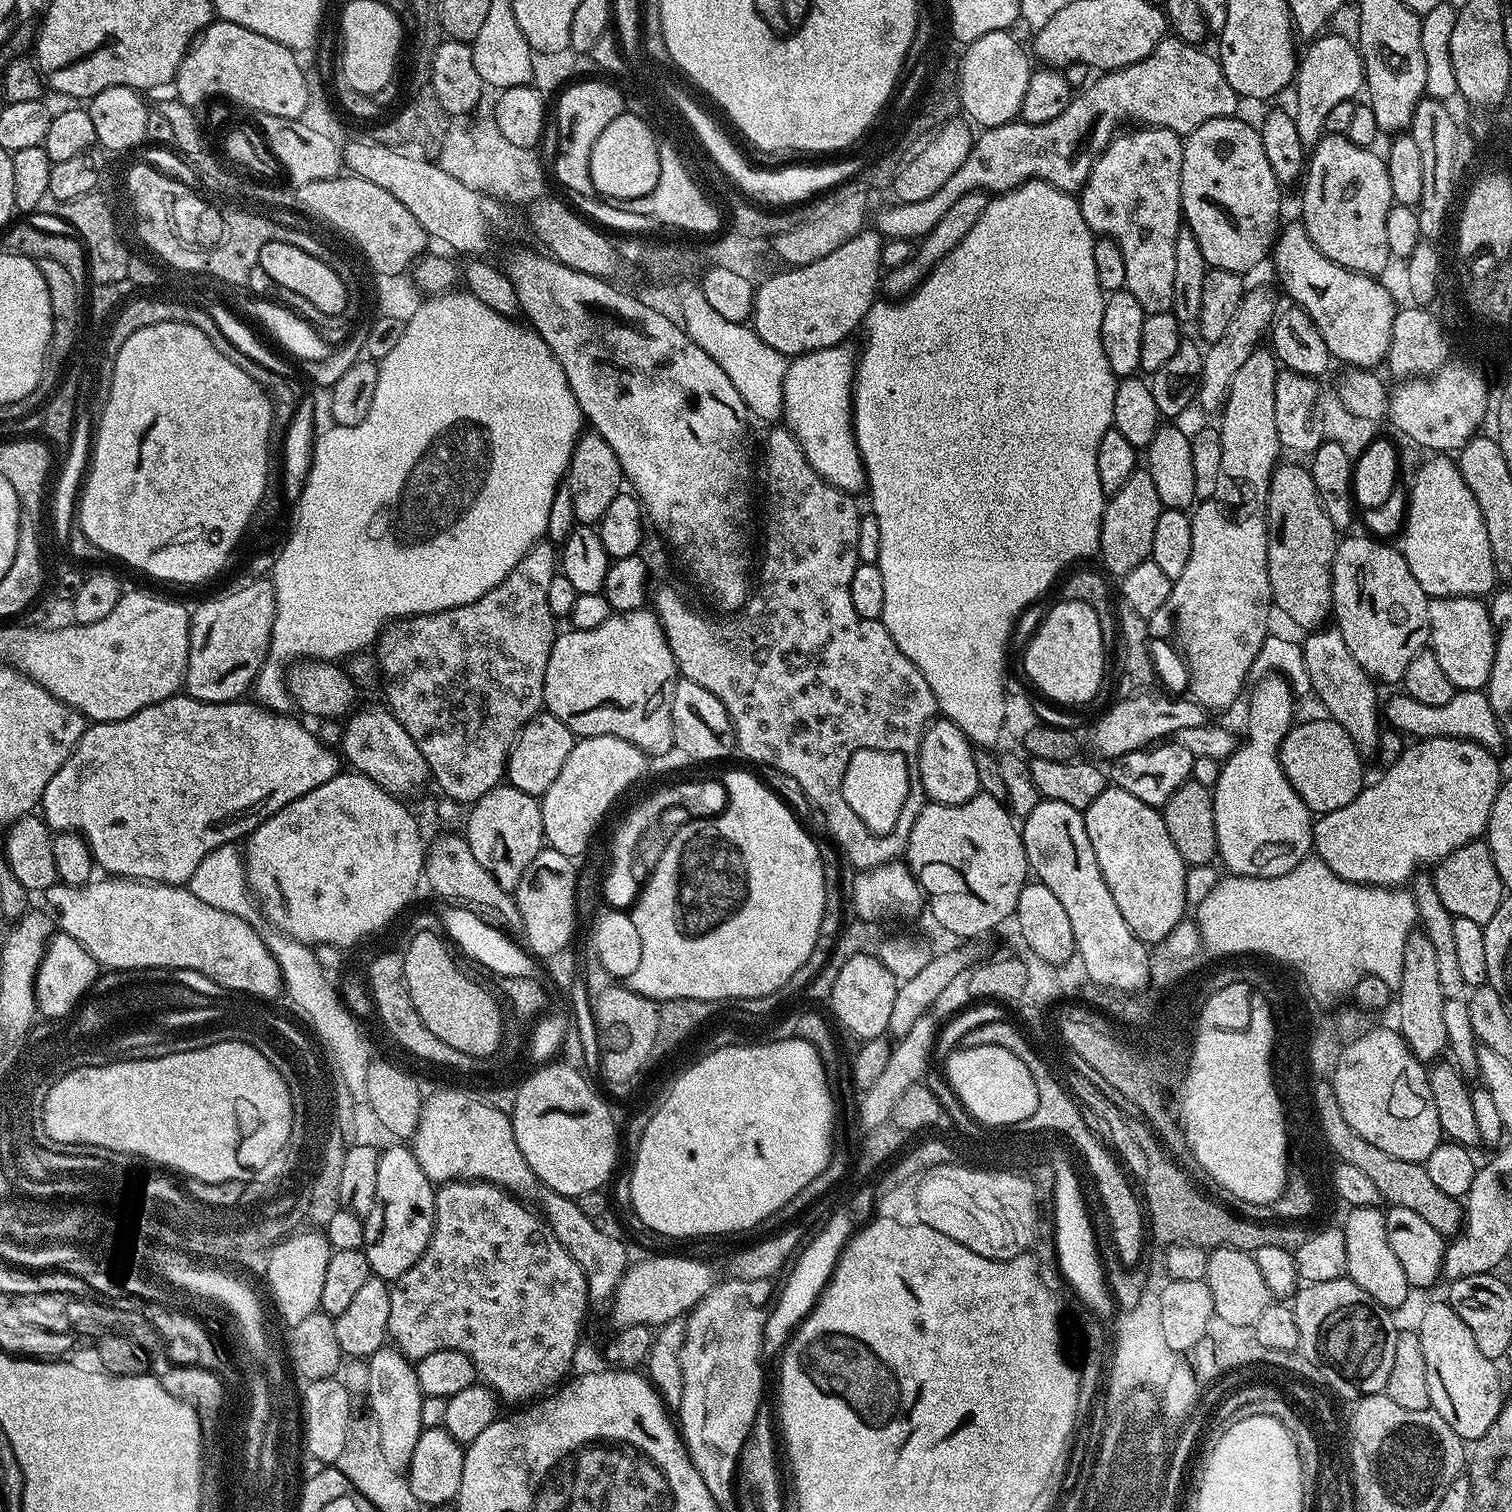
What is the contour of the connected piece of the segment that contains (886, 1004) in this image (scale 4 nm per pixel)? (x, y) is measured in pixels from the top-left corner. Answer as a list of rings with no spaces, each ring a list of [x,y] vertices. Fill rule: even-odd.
[[[865,950],[854,954],[842,966],[830,997],[832,1012],[836,1020],[860,1042],[883,1037],[888,1032],[890,1010],[894,1006],[894,994],[898,987],[897,978],[882,964],[879,957]]]

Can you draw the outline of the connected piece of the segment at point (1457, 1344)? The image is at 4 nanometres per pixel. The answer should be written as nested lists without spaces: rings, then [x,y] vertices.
[[[1446,1302],[1425,1306],[1418,1331],[1426,1357],[1426,1383],[1430,1386],[1432,1411],[1446,1418],[1446,1426],[1450,1426],[1461,1440],[1478,1441],[1498,1418],[1506,1401],[1505,1394],[1500,1393],[1497,1365],[1478,1350],[1478,1342],[1474,1342],[1470,1326],[1466,1326],[1466,1322],[1462,1322]]]

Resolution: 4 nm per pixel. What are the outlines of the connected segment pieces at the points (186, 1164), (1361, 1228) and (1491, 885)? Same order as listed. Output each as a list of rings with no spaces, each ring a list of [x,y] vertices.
[[[229,1040],[162,1057],[75,1068],[52,1084],[44,1103],[46,1134],[54,1142],[125,1152],[149,1165],[171,1168],[181,1177],[208,1183],[234,1179],[248,1182],[251,1176],[259,1177],[272,1154],[286,1146],[290,1123],[291,1096],[282,1074],[254,1046]]]
[[[1354,1208],[1347,1214],[1349,1216],[1342,1221],[1346,1238],[1347,1278],[1353,1280],[1382,1307],[1397,1310],[1407,1302],[1410,1285],[1388,1241],[1384,1212],[1380,1208]]]
[[[1473,842],[1451,852],[1435,865],[1434,879],[1438,898],[1442,898],[1442,906],[1446,906],[1453,918],[1471,918],[1482,925],[1494,918],[1494,910],[1498,910],[1506,895],[1502,878],[1494,866],[1492,851],[1484,842]]]

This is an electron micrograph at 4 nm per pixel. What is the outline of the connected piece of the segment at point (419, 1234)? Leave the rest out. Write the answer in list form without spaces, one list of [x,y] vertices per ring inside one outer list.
[[[411,1147],[384,1148],[378,1162],[378,1217],[380,1216],[380,1233],[376,1240],[365,1239],[362,1250],[366,1254],[366,1262],[370,1262],[372,1274],[380,1280],[389,1282],[396,1280],[426,1250],[434,1230],[434,1206],[436,1205],[436,1188],[433,1181],[418,1166],[418,1158],[414,1158]]]

